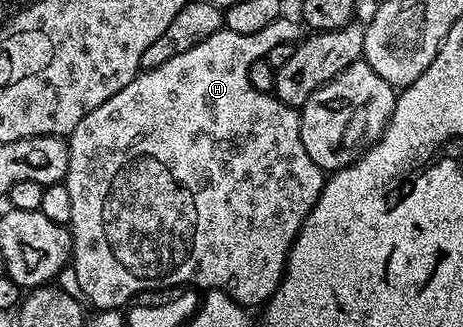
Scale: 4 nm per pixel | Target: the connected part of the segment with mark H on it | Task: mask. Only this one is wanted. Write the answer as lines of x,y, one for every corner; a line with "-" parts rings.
282,16
271,20
271,24
267,24
267,28
263,28
263,32
231,32
227,29
217,30
211,36
207,36
207,40
203,40
199,44
195,44
195,48
187,48
187,52
179,52
179,56
171,56
171,60
167,60
167,64
159,64
159,68
151,68
150,70
142,69
131,80
131,84
127,84
127,88
119,88
119,92
115,92
115,96
111,96
111,100
103,100
103,104
99,104
99,108
95,108
95,112
87,112
87,116
83,116
83,120
79,120
79,124
75,124
75,128
67,135
69,144
69,163
67,164
67,176
64,183
68,194
71,195
71,220
69,226
73,235
73,256
71,259
71,267
79,276
80,287
83,288
83,296
85,302
90,307
96,308
98,311
115,310
118,308
125,308
130,305
144,290
161,290
164,286
171,286
170,288
194,287
200,288
202,291
208,292
211,290
223,290
226,294
236,300
240,306
246,308
264,307
268,302
269,297
273,295
279,288
281,279
285,277
285,262
289,259
289,250
293,247
293,242
297,239
297,234
301,230
301,225
305,223
305,218
315,208
315,204
321,195
321,189
325,186
327,177
326,171
320,170
315,164
315,160
311,160
311,156
307,156
307,148
303,148
303,140
301,139
301,115
296,109
287,104
283,104
273,94
264,94
259,92
251,84
249,79
249,69
251,64
255,64
255,60
260,58
267,58
268,52
277,44
284,42
296,43
302,37
303,26
296,17
288,18

